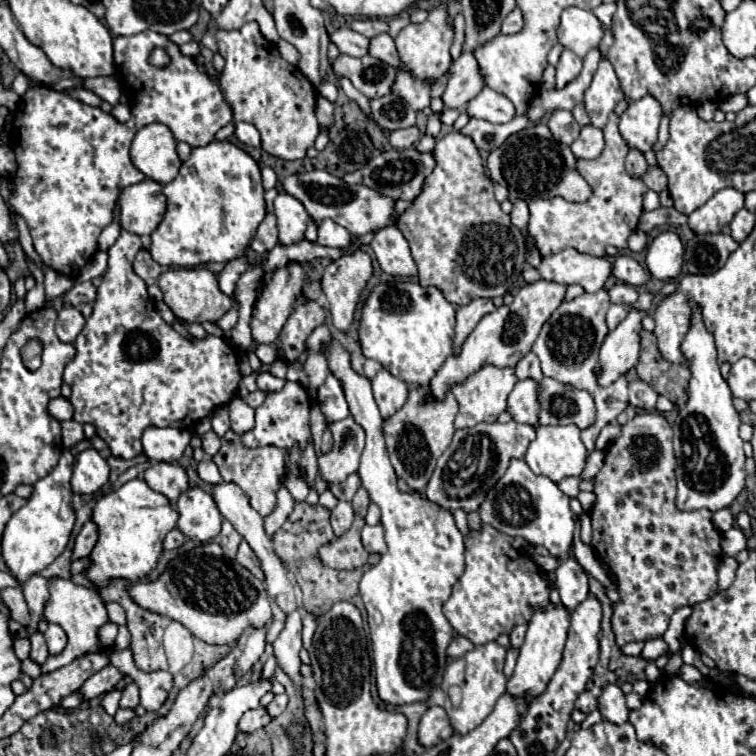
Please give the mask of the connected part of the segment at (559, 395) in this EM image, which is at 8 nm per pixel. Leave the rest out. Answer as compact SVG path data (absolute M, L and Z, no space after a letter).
M549 377L539 381L539 407L539 425L575 423L579 429L585 429L595 421L595 403L587 391Z

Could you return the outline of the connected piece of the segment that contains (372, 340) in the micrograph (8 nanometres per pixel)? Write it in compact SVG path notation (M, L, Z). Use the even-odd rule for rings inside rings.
M413 281L379 283L365 299L359 323L363 355L379 361L391 375L409 385L427 385L453 353L455 307L437 287L421 287Z

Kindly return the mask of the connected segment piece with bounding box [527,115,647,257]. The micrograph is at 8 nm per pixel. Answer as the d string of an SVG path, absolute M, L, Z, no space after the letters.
M609 117L603 127L605 149L593 161L577 161L579 175L589 183L593 197L585 203L569 203L569 201L549 201L549 199L531 199L529 201L529 235L535 239L539 253L551 255L565 247L573 247L581 253L589 253L595 257L605 255L607 245L615 245L617 249L627 247L629 233L637 227L639 215L643 211L643 193L647 191L641 179L633 179L625 171L625 155L629 151L625 139L619 133L619 117Z

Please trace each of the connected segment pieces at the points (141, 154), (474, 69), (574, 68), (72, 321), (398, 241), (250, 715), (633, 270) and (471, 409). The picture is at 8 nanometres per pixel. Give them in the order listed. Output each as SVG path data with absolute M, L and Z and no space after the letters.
M151 123L137 131L131 145L131 161L147 179L161 185L171 183L181 167L175 153L175 139L161 123Z
M463 53L459 59L455 59L449 73L447 89L441 99L445 107L465 111L465 103L469 103L469 99L479 95L481 87L485 87L485 77L481 75L473 53Z
M565 49L557 63L557 87L565 87L567 83L571 83L579 75L579 71L581 71L581 59L573 51Z
M65 305L59 315L57 315L57 325L55 325L55 331L57 331L57 337L65 343L73 343L75 337L81 333L83 329L83 315L71 307L71 305Z
M391 229L377 231L371 241L371 247L385 273L399 275L399 277L417 275L417 263L413 263L409 243L401 233L391 231Z
M265 707L253 709L253 711L247 711L247 713L241 717L241 721L239 721L239 731L251 733L251 731L257 731L257 729L265 727L269 721L271 721L271 715L267 713Z
M619 253L615 257L615 267L613 267L613 275L623 281L623 283L629 283L629 285L643 285L647 281L647 273L643 271L643 267L633 261L631 257Z
M483 365L479 371L475 371L473 375L469 375L465 381L453 385L453 393L455 399L459 403L459 413L455 419L455 427L463 429L463 427L473 427L477 423L493 423L497 421L497 415L501 411L505 411L507 407L507 395L511 393L511 389L517 383L517 375L515 375L515 367L493 367L493 365Z

